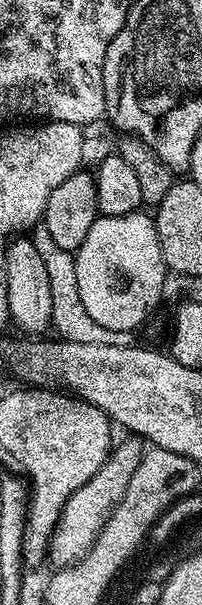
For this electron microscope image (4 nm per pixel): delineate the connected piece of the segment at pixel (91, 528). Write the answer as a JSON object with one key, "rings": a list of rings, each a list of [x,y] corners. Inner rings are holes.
{"rings":[[[132,434],[126,435],[126,440],[116,445],[110,451],[109,457],[103,462],[103,466],[91,478],[91,482],[83,482],[71,498],[67,498],[67,506],[63,506],[63,514],[53,531],[53,537],[49,543],[48,563],[54,569],[70,568],[85,557],[91,550],[95,538],[101,532],[101,527],[107,522],[107,518],[113,513],[113,508],[123,498],[127,490],[127,482],[131,482],[135,470],[139,470],[139,462],[147,451],[146,441]]]}

